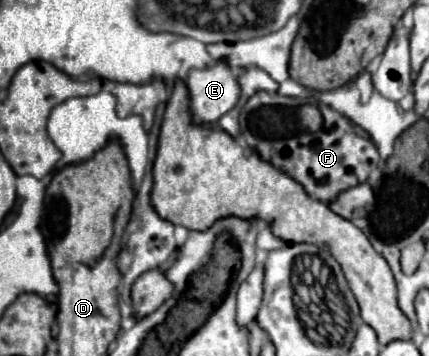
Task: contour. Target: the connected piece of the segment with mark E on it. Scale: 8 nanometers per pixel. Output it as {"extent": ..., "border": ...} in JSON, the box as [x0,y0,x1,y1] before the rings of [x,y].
{"extent":[185,60,241,124],"border":[[[221,60],[211,68],[191,70],[185,84],[191,96],[193,122],[197,124],[217,122],[241,96],[237,74],[231,70],[227,60]]]}

